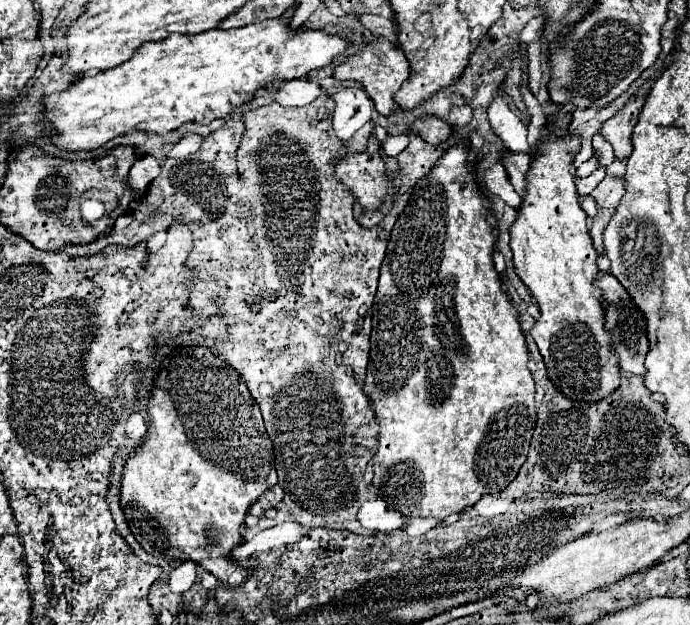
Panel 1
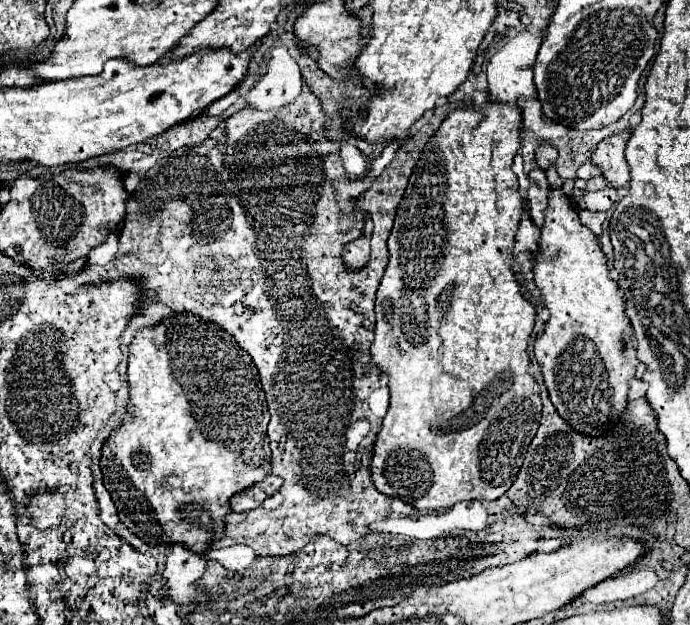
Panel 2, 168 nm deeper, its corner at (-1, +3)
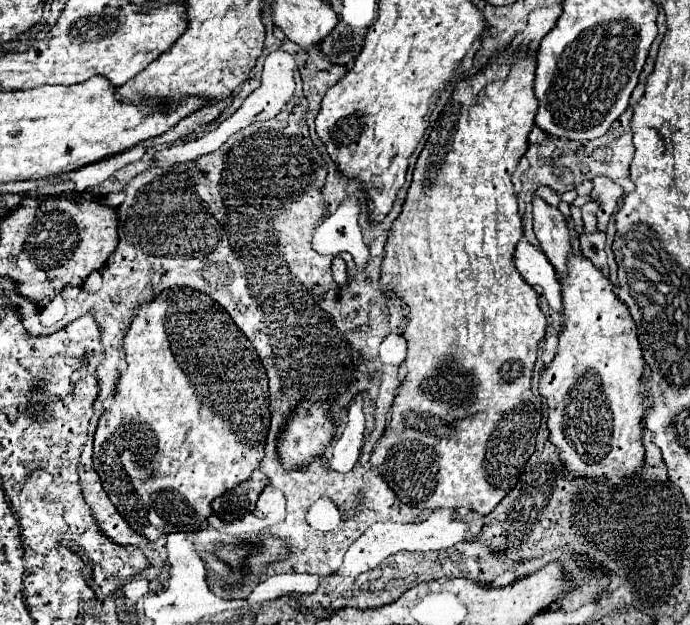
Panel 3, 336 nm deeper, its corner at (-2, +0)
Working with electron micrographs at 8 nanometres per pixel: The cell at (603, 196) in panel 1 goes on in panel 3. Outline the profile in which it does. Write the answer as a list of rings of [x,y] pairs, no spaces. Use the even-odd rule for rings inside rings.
[[[589,201],[587,205],[581,207],[581,215],[583,215],[583,221],[585,221],[585,231],[595,231],[597,229],[597,209],[599,209],[597,201]]]

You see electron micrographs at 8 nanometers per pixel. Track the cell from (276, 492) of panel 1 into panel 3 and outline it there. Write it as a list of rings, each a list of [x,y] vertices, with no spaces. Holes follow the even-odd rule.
[[[255,471],[251,475],[251,481],[245,481],[245,485],[237,485],[235,489],[229,489],[223,493],[223,497],[215,499],[215,515],[223,521],[239,519],[247,513],[255,511],[255,503],[261,495],[261,491],[269,485],[269,479],[265,473]]]

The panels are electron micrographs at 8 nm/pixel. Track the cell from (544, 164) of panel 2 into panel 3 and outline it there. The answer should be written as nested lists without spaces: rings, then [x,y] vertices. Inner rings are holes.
[[[540,186],[535,194],[541,197],[545,202],[555,207],[558,207],[561,202],[560,196],[557,196],[557,194],[547,186]]]

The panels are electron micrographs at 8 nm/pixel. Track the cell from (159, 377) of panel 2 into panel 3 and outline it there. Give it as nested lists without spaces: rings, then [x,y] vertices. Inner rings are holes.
[[[171,289],[171,293],[163,293],[163,297],[157,297],[149,305],[141,305],[137,315],[131,321],[131,329],[127,331],[125,343],[125,361],[127,369],[119,377],[117,395],[113,405],[101,415],[99,427],[95,431],[95,455],[93,455],[93,467],[103,483],[105,493],[121,513],[121,517],[129,523],[133,531],[147,537],[149,541],[155,541],[163,535],[183,531],[183,533],[195,533],[203,527],[207,527],[207,517],[213,515],[211,503],[213,499],[221,497],[227,489],[233,489],[235,485],[251,479],[251,473],[259,469],[265,453],[265,441],[269,433],[269,389],[267,389],[267,375],[265,369],[247,337],[237,329],[237,325],[231,321],[231,317],[225,313],[221,305],[215,305],[215,301],[207,299],[203,293],[191,291],[191,289]]]

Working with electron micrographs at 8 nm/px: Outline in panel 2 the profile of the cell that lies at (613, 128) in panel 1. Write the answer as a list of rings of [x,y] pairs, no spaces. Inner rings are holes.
[[[622,132],[598,144],[598,150],[592,154],[592,164],[600,168],[602,176],[608,180],[610,188],[622,190],[630,182],[630,168],[624,158],[624,148],[630,132]]]

